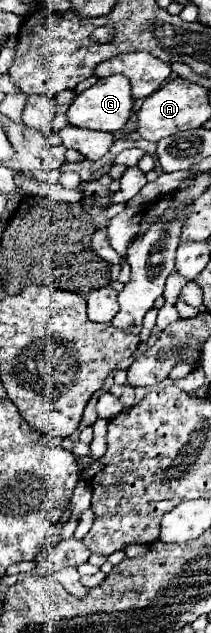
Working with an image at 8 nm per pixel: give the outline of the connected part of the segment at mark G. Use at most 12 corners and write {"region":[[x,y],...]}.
{"region":[[98,79],[68,109],[68,123],[118,131],[132,115],[130,81]]}

